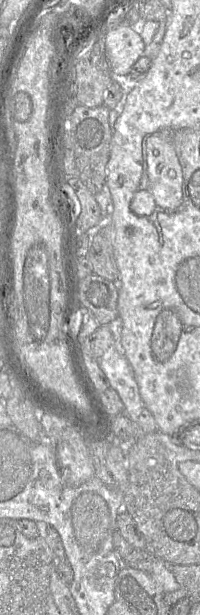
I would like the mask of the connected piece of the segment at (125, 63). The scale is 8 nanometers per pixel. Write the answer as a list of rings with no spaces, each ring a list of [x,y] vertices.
[[[119,26],[105,35],[105,55],[114,79],[126,79],[146,44],[131,26]]]

